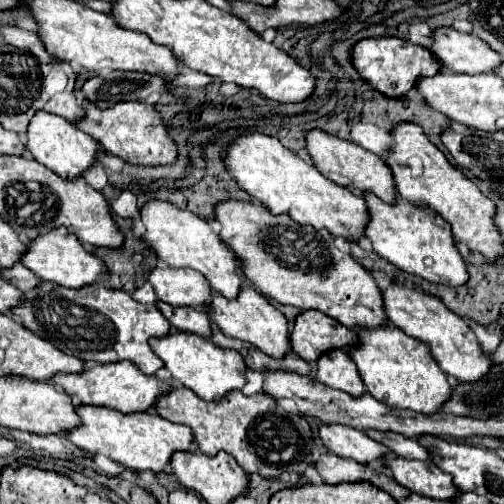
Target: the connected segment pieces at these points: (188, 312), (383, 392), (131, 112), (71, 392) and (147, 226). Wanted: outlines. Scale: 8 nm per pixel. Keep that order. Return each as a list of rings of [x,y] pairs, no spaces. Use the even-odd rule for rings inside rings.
[[[158,302],[158,308],[160,312],[166,316],[166,320],[176,328],[176,330],[182,330],[182,332],[196,332],[198,336],[206,338],[206,336],[212,336],[212,328],[208,324],[208,318],[202,310],[198,308],[188,308],[188,306],[182,306],[182,308],[174,308],[170,304],[164,304],[164,302]]]
[[[382,324],[380,328],[354,328],[354,332],[360,336],[360,344],[346,350],[358,366],[368,394],[372,394],[376,400],[386,402],[388,406],[432,414],[438,412],[440,406],[450,398],[452,388],[446,374],[432,360],[426,344],[412,340],[392,324]]]
[[[82,100],[84,116],[76,120],[76,128],[90,134],[106,152],[120,156],[130,164],[172,164],[176,160],[176,146],[172,138],[166,134],[166,124],[160,120],[158,112],[148,100],[134,100],[134,102],[120,102],[112,108],[98,108],[90,100]]]
[[[122,360],[122,362],[112,362],[112,364],[96,364],[92,368],[86,368],[86,372],[78,374],[64,374],[56,376],[52,380],[58,388],[62,388],[68,396],[76,396],[82,400],[82,404],[92,404],[92,406],[106,406],[114,408],[120,412],[142,412],[152,408],[156,398],[164,392],[168,392],[170,384],[158,382],[154,376],[142,374],[132,362]]]
[[[148,200],[140,208],[140,220],[144,224],[144,234],[140,236],[142,242],[146,242],[156,256],[166,262],[172,268],[194,268],[210,282],[214,292],[220,292],[226,298],[236,298],[238,290],[242,286],[242,278],[236,274],[238,262],[232,250],[218,238],[214,228],[200,216],[176,208],[174,204],[168,204],[164,200]]]

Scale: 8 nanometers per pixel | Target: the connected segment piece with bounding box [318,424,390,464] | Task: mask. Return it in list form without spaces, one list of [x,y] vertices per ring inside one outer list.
[[[324,424],[324,426],[320,426],[318,436],[332,454],[342,456],[342,458],[352,458],[360,464],[366,464],[366,462],[372,462],[372,460],[378,460],[378,458],[390,454],[390,450],[386,446],[368,438],[362,430],[356,430],[356,428]]]

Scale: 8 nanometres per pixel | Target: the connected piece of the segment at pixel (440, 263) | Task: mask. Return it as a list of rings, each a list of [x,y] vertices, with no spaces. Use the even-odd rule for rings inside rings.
[[[364,192],[364,200],[368,204],[368,224],[364,228],[364,236],[370,238],[378,256],[408,274],[416,274],[424,280],[444,286],[460,286],[468,280],[464,258],[454,246],[448,222],[440,220],[436,212],[428,212],[428,208],[416,208],[416,204],[408,204],[400,196],[396,196],[394,204],[386,204],[378,196]]]

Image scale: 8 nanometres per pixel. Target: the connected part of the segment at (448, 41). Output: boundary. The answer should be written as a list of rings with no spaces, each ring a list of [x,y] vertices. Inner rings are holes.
[[[444,26],[432,32],[432,44],[428,50],[432,50],[436,60],[440,60],[446,70],[464,74],[494,72],[494,68],[502,62],[500,54],[494,52],[484,40]]]

